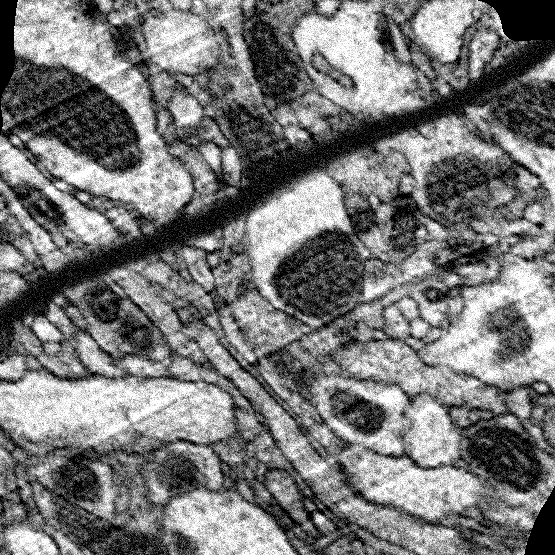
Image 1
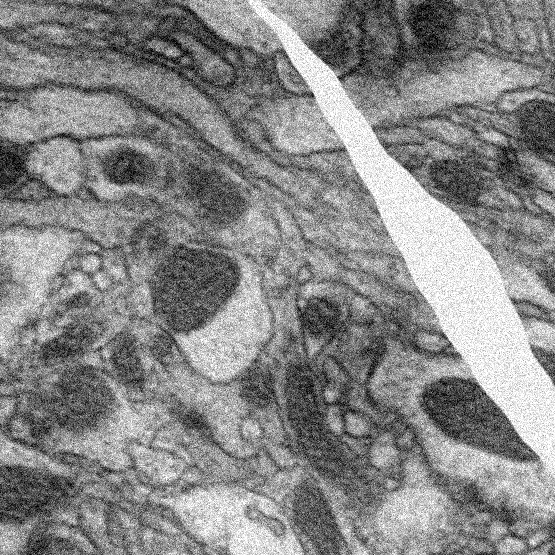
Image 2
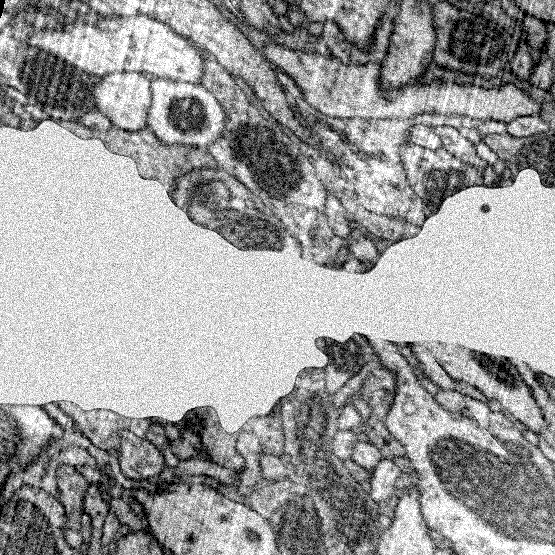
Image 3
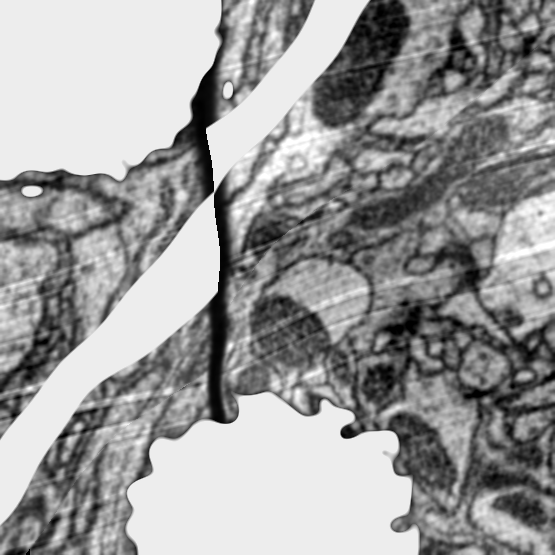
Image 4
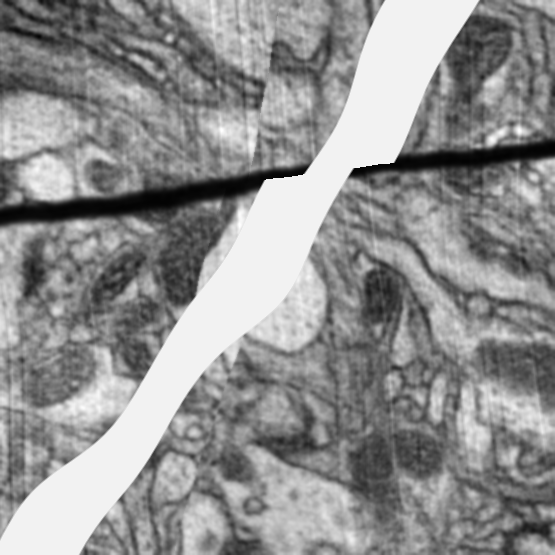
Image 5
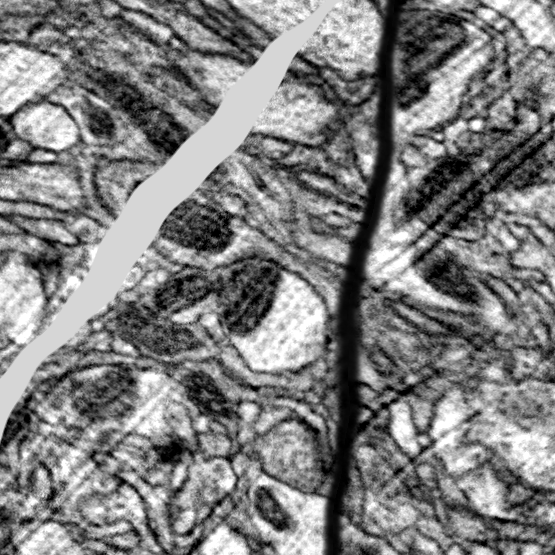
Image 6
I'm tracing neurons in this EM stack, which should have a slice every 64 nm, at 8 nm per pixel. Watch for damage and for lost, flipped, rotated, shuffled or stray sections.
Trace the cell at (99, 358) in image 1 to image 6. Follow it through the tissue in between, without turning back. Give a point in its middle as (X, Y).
(430, 147)

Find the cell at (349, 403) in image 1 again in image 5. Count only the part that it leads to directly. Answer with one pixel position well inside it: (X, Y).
(101, 178)

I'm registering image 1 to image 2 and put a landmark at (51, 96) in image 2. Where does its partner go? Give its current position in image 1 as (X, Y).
(423, 511)

